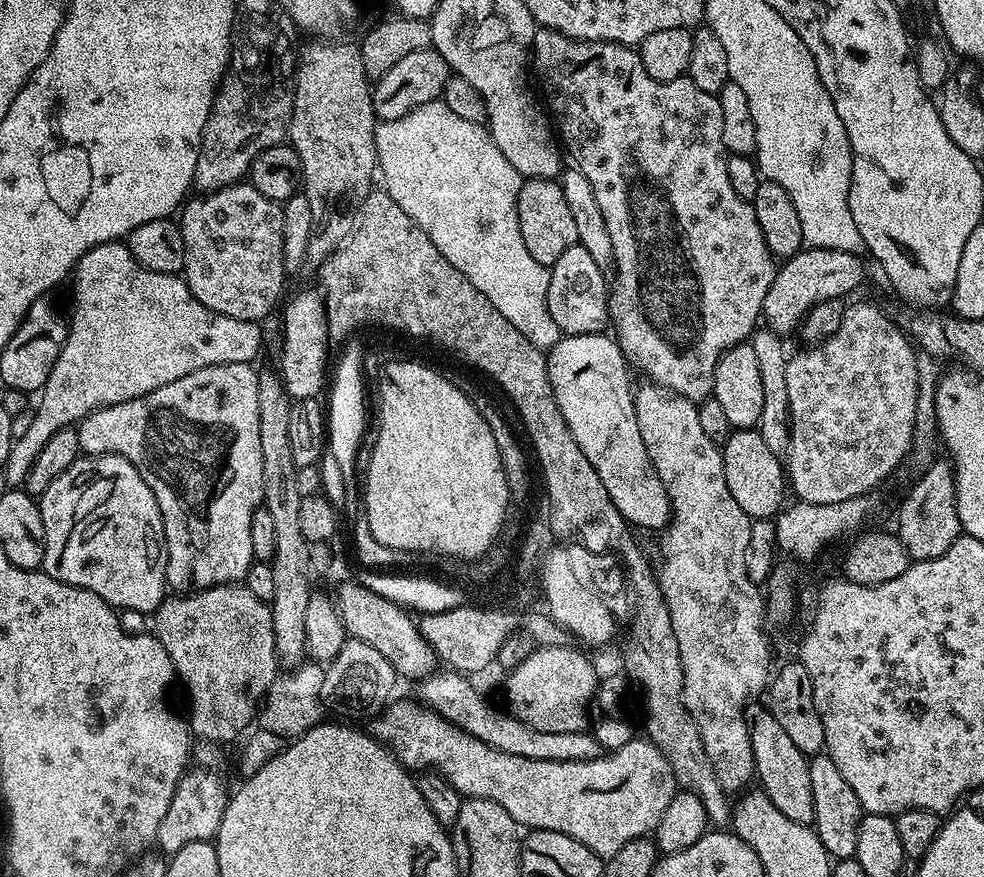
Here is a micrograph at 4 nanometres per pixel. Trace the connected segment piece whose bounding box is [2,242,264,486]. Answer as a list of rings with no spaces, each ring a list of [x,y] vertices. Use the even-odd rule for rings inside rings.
[[[124,242],[99,244],[91,248],[76,263],[70,276],[71,284],[72,300],[76,305],[72,308],[72,316],[70,312],[68,337],[58,354],[58,362],[54,362],[50,378],[39,393],[40,405],[35,405],[34,423],[20,440],[13,443],[2,465],[8,486],[23,485],[30,466],[34,466],[34,458],[38,458],[42,446],[50,442],[50,434],[79,425],[84,417],[102,406],[130,402],[170,382],[178,382],[178,378],[186,378],[186,374],[194,374],[194,370],[219,364],[252,364],[264,344],[264,332],[257,321],[230,318],[202,306],[183,278],[146,270],[146,266],[139,264],[134,254],[130,254]]]

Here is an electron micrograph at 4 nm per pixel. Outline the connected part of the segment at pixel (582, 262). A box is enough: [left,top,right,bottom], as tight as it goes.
[546,242,610,336]

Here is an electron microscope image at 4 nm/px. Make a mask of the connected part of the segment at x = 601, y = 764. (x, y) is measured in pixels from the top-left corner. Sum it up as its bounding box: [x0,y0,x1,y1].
[370,699,678,858]

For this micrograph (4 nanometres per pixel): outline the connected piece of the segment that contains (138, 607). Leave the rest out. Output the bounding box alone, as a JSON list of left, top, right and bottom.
[38,456,168,613]

